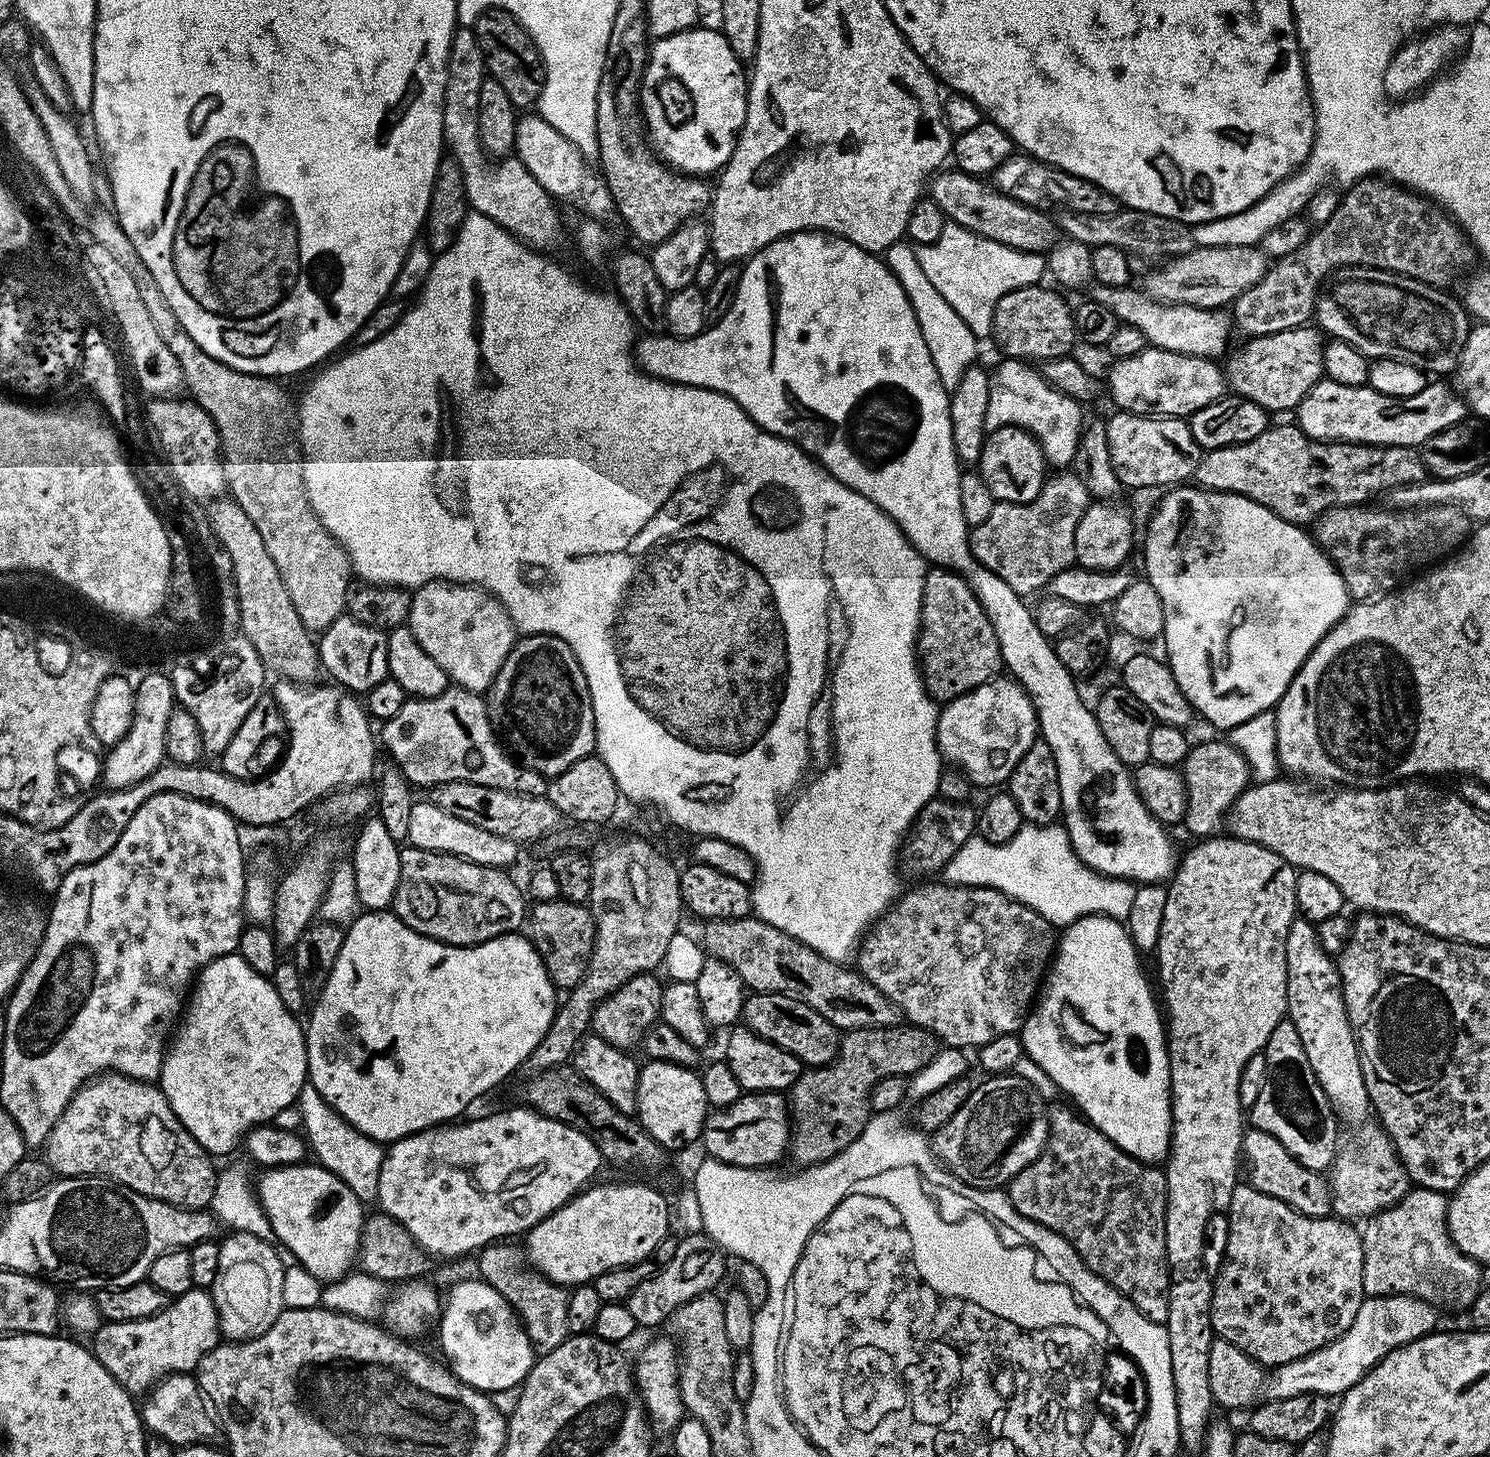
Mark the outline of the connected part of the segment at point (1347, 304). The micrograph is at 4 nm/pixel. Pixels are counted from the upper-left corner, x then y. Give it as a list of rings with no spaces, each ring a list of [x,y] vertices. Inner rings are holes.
[[[1339,268],[1337,272],[1333,272],[1328,277],[1326,283],[1321,287],[1316,297],[1316,311],[1314,313],[1315,323],[1318,325],[1321,333],[1327,334],[1333,340],[1341,340],[1348,343],[1350,347],[1354,347],[1361,352],[1364,357],[1372,360],[1381,360],[1382,358],[1390,358],[1398,362],[1406,362],[1410,366],[1418,366],[1425,374],[1433,374],[1432,372],[1448,372],[1450,373],[1457,367],[1463,348],[1466,346],[1467,336],[1470,329],[1470,317],[1468,311],[1464,309],[1463,303],[1459,299],[1456,300],[1452,296],[1444,293],[1443,287],[1435,284],[1426,284],[1422,280],[1415,280],[1409,276],[1399,276],[1396,272],[1383,272],[1381,268]]]

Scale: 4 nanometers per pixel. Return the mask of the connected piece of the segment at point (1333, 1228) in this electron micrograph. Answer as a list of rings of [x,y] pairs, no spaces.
[[[1247,1182],[1237,1183],[1226,1209],[1228,1237],[1224,1240],[1224,1261],[1212,1285],[1213,1333],[1250,1354],[1259,1364],[1275,1366],[1294,1362],[1346,1334],[1350,1322],[1366,1298],[1362,1282],[1364,1237],[1355,1223],[1335,1215],[1314,1218],[1294,1210],[1270,1194],[1262,1194]]]

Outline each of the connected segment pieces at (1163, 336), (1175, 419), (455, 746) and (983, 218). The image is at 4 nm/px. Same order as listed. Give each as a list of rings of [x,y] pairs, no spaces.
[[[1096,284],[1093,289],[1093,292],[1090,292],[1091,300],[1102,302],[1102,306],[1114,310],[1114,314],[1122,324],[1138,326],[1138,330],[1142,330],[1142,334],[1146,334],[1148,343],[1153,348],[1170,350],[1187,356],[1209,358],[1220,358],[1220,355],[1223,357],[1229,351],[1228,328],[1230,332],[1230,320],[1223,311],[1196,308],[1193,305],[1162,304],[1152,300],[1143,291],[1137,290],[1135,292],[1135,287],[1132,286],[1111,288]]]
[[[1117,411],[1116,416],[1107,417],[1110,460],[1121,485],[1128,488],[1160,488],[1168,490],[1183,485],[1195,477],[1202,459],[1202,449],[1190,434],[1187,419],[1178,416],[1135,416],[1132,412]]]
[[[449,686],[434,698],[410,698],[394,718],[383,721],[381,728],[384,729],[381,732],[379,729],[378,736],[383,751],[385,748],[389,752],[390,760],[397,764],[412,786],[478,782],[478,786],[494,786],[494,790],[548,795],[549,777],[524,767],[506,751],[492,727],[481,693]]]
[[[937,171],[931,177],[930,199],[943,210],[951,223],[994,242],[1002,242],[1002,246],[1010,246],[1023,252],[1047,254],[1061,239],[1062,233],[1057,221],[1050,220],[1039,207],[1018,202],[1005,192],[999,192],[991,183],[983,184],[985,181],[979,175],[948,171]]]

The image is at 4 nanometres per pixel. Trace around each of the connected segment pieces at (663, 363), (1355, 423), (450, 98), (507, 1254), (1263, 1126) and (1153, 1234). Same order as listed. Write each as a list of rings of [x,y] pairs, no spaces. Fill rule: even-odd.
[[[795,232],[793,236],[783,236],[780,240],[770,242],[762,250],[748,257],[741,267],[741,280],[738,282],[737,293],[734,294],[733,304],[717,324],[705,327],[694,338],[678,340],[675,336],[667,334],[644,334],[635,341],[634,355],[637,364],[648,376],[659,380],[667,380],[669,384],[685,384],[691,388],[705,388],[711,392],[721,392],[729,396],[750,417],[759,428],[765,428],[770,434],[789,440],[797,444],[802,451],[808,453],[813,460],[818,461],[835,480],[841,480],[850,490],[870,498],[874,506],[881,508],[887,516],[904,532],[904,537],[919,550],[929,565],[938,568],[951,568],[953,572],[963,576],[964,580],[974,590],[978,602],[982,602],[982,610],[990,618],[994,626],[994,634],[998,634],[998,646],[1004,659],[1003,667],[1011,679],[1016,680],[1032,700],[1036,711],[1036,723],[1039,735],[1054,750],[1054,762],[1058,762],[1058,786],[1062,794],[1062,826],[1068,832],[1074,854],[1087,867],[1104,876],[1113,876],[1119,880],[1130,880],[1137,885],[1159,884],[1171,877],[1177,863],[1177,853],[1172,853],[1172,840],[1168,837],[1169,829],[1156,821],[1154,814],[1146,810],[1142,798],[1136,792],[1134,776],[1121,762],[1118,754],[1110,750],[1110,742],[1106,742],[1102,734],[1102,726],[1098,726],[1098,718],[1091,707],[1084,705],[1080,697],[1080,688],[1077,677],[1073,676],[1062,662],[1058,662],[1058,654],[1053,641],[1044,636],[1038,628],[1033,609],[1023,604],[1021,593],[1014,591],[994,570],[986,570],[974,558],[972,541],[970,539],[970,525],[964,516],[964,507],[960,497],[960,477],[962,465],[956,458],[954,438],[952,437],[952,419],[948,405],[950,394],[942,386],[938,378],[938,370],[934,370],[934,358],[930,358],[930,349],[922,339],[922,330],[918,330],[918,318],[914,318],[914,310],[910,306],[910,298],[906,298],[906,290],[898,286],[898,278],[879,255],[867,252],[854,242],[843,240],[840,236],[833,236],[827,232]]]
[[[1321,378],[1306,398],[1302,398],[1300,407],[1295,409],[1294,420],[1306,435],[1315,440],[1419,449],[1434,434],[1465,419],[1465,399],[1455,387],[1452,388],[1430,382],[1418,390],[1418,394],[1410,394],[1410,398],[1394,398],[1365,385],[1344,386]]]
[[[468,26],[457,27],[452,34],[452,45],[448,51],[448,85],[444,91],[444,142],[451,159],[458,162],[462,170],[462,178],[466,182],[466,194],[471,211],[486,214],[498,226],[502,226],[512,236],[516,236],[521,242],[530,248],[537,250],[552,250],[560,240],[560,212],[557,201],[543,188],[522,166],[522,162],[515,158],[500,158],[493,162],[486,158],[486,153],[480,144],[478,134],[478,86],[486,79],[486,69],[484,66],[484,55],[478,46],[478,38],[475,31]]]
[[[493,1242],[487,1248],[481,1248],[478,1253],[480,1259],[479,1279],[485,1280],[516,1312],[520,1325],[526,1330],[526,1338],[530,1338],[532,1351],[537,1357],[550,1354],[550,1350],[558,1350],[562,1342],[566,1342],[570,1335],[566,1326],[569,1289],[563,1284],[556,1284],[547,1280],[542,1273],[525,1266],[522,1261],[526,1252],[523,1247],[515,1248],[512,1242]]]
[[[1284,1019],[1274,1026],[1274,1034],[1264,1043],[1262,1053],[1266,1058],[1268,1077],[1262,1086],[1262,1094],[1258,1094],[1258,1102],[1250,1110],[1251,1127],[1262,1130],[1266,1134],[1274,1134],[1286,1150],[1302,1166],[1323,1173],[1331,1168],[1332,1158],[1338,1143],[1338,1117],[1333,1112],[1314,1070],[1310,1070],[1310,1058],[1306,1058],[1306,1050],[1302,1050],[1302,1038],[1298,1038],[1298,1030],[1292,1021]]]
[[[1048,1108],[1050,1150],[1030,1162],[1030,1166],[1006,1186],[1008,1201],[1027,1220],[1038,1222],[1046,1226],[1046,1230],[1066,1238],[1090,1271],[1134,1302],[1137,1310],[1146,1314],[1150,1322],[1164,1325],[1170,1310],[1170,1274],[1166,1258],[1168,1177],[1165,1169],[1143,1164],[1138,1158],[1126,1154],[1110,1142],[1106,1134],[1088,1123],[1079,1111],[1068,1108]]]

